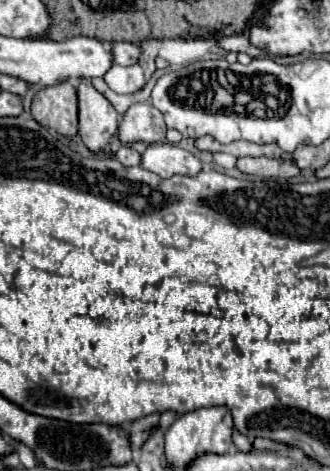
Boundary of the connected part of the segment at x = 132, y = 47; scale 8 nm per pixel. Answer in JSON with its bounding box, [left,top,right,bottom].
[111,42,139,66]

